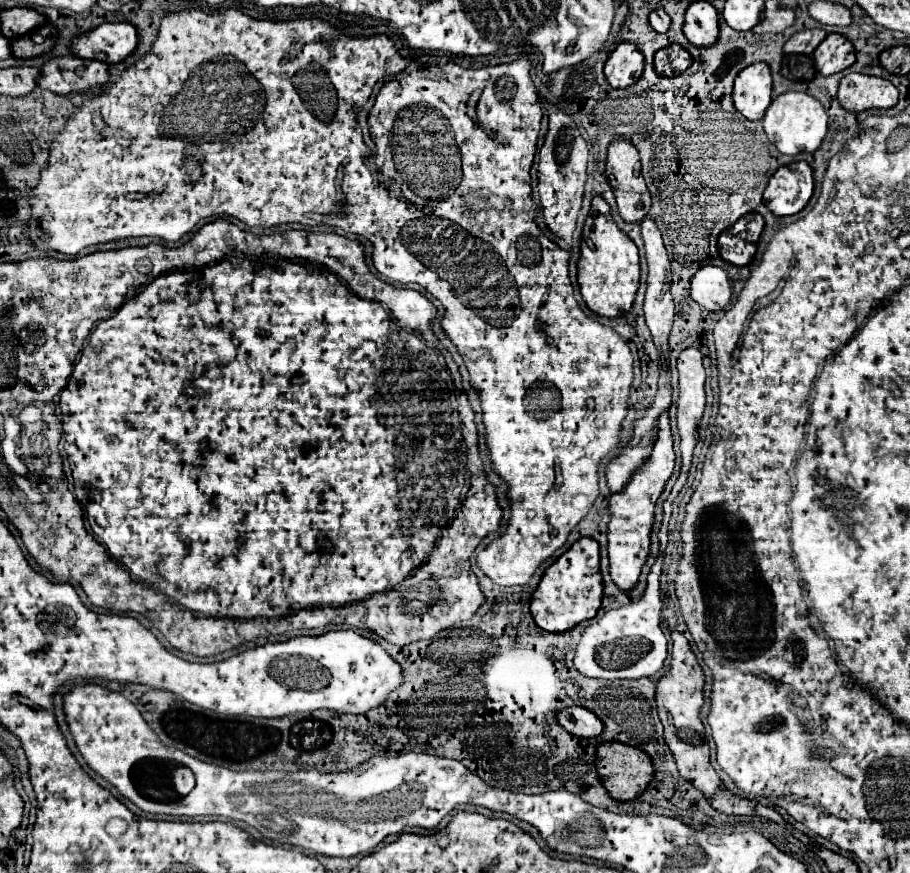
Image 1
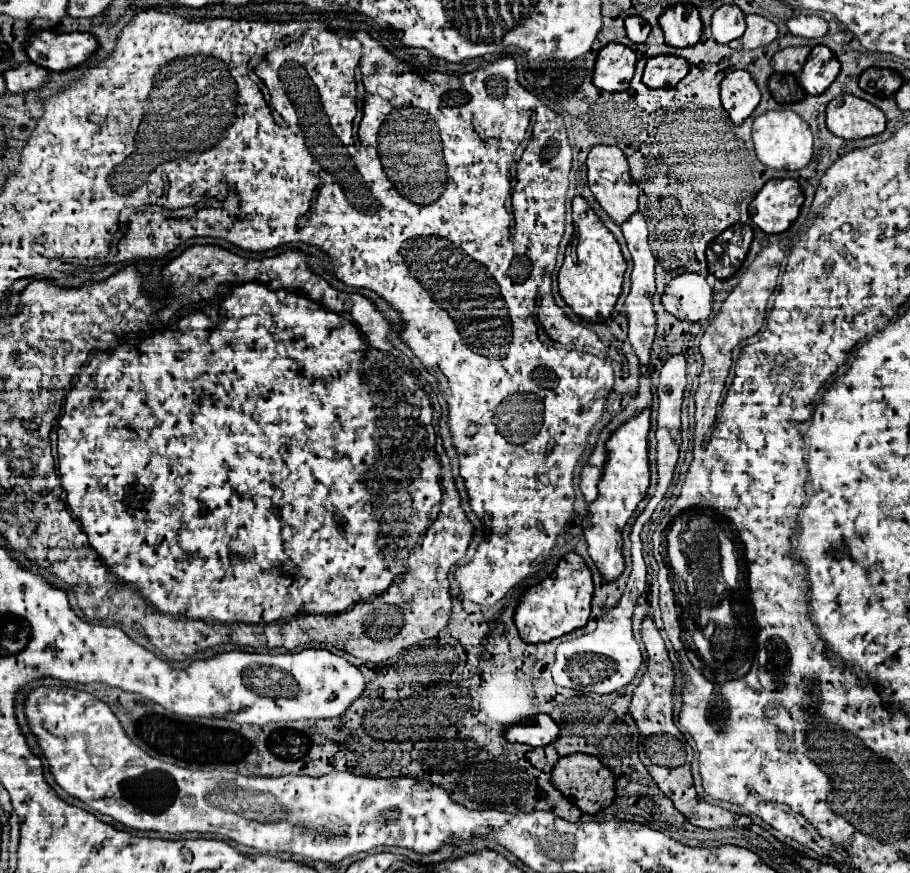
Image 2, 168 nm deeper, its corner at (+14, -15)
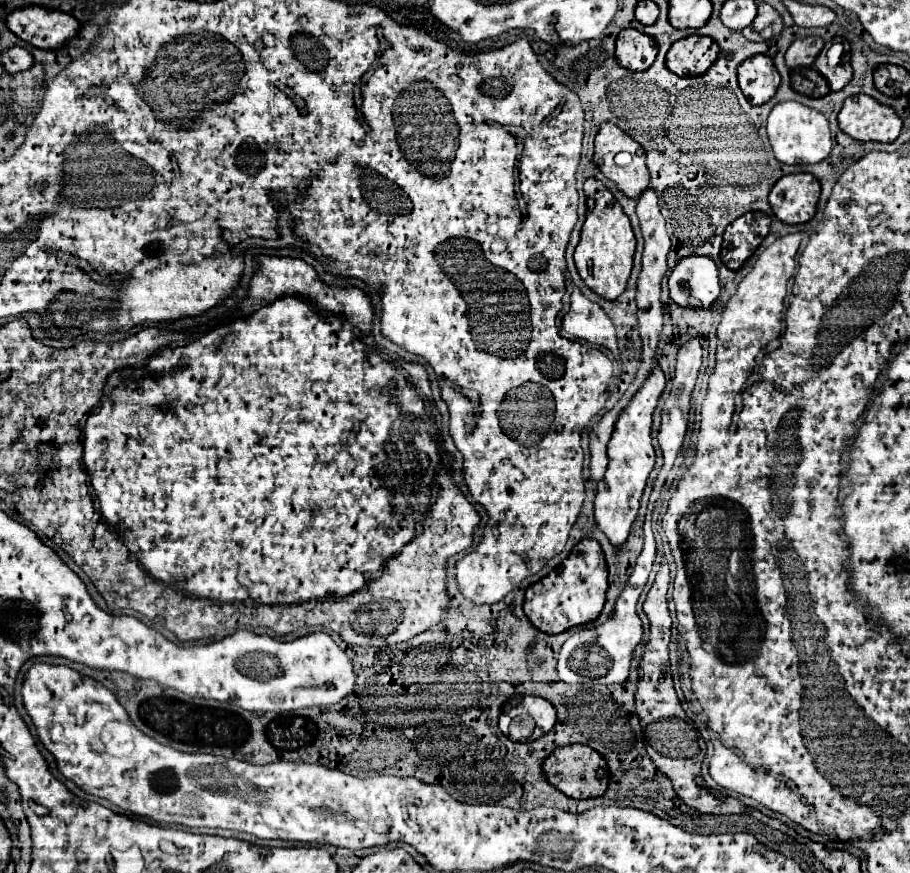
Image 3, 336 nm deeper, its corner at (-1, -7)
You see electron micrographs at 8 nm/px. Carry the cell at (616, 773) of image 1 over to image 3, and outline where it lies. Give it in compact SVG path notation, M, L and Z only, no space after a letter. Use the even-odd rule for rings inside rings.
M563 745L557 747L545 761L543 761L543 775L545 779L559 789L561 793L565 793L567 797L573 799L589 799L589 797L599 797L605 793L607 785L609 785L609 775L601 777L599 769L605 767L605 759L593 751L587 745Z

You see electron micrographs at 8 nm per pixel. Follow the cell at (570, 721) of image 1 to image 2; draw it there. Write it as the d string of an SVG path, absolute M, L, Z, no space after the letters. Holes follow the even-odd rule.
M536 715L512 727L506 737L508 741L528 743L532 747L546 747L560 737L560 727L550 715Z

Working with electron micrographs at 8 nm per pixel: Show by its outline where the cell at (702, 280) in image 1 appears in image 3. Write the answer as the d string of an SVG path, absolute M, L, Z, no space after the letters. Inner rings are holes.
M703 255L679 259L669 275L669 299L681 307L707 309L717 299L719 291L717 265Z

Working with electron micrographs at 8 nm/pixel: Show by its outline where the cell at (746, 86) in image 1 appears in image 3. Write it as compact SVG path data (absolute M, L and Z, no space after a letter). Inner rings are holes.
M753 55L739 65L739 87L753 105L767 103L775 95L779 83L781 77L773 59L767 55Z

